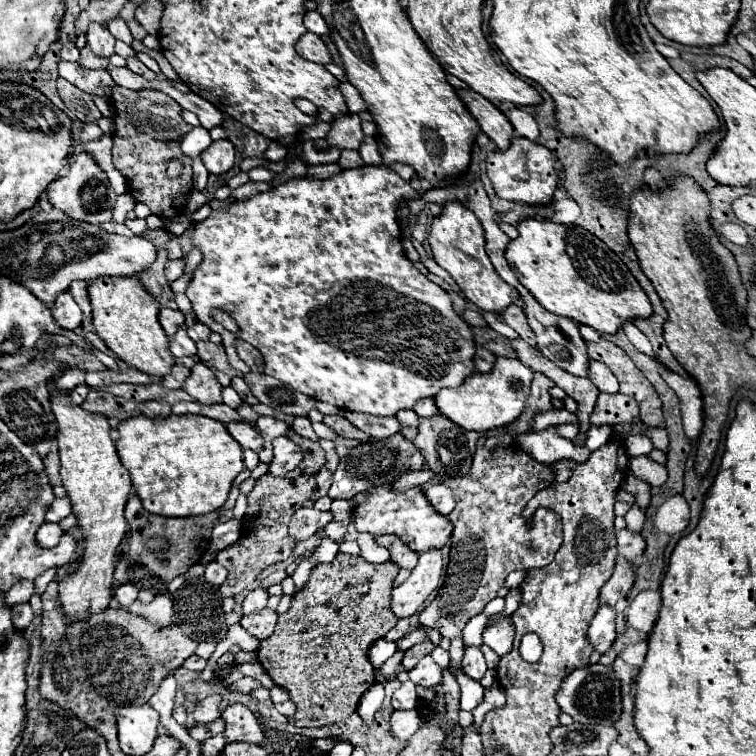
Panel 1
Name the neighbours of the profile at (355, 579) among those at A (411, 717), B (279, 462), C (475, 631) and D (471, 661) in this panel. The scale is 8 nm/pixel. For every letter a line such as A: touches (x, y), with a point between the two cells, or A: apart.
A: apart
B: apart
C: apart
D: apart

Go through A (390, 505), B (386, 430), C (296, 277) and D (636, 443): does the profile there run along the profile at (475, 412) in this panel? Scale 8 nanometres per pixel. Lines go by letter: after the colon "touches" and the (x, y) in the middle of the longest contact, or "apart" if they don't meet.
A: apart
B: apart
C: touches (455, 386)
D: apart

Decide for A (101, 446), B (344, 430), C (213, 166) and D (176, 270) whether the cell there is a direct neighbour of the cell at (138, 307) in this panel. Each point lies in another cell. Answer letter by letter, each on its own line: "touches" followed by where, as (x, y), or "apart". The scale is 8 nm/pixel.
A: apart
B: apart
C: apart
D: apart

